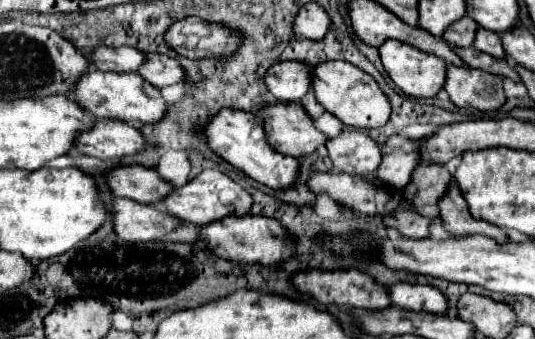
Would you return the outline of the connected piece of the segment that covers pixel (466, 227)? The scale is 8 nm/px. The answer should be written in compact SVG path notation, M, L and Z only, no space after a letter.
M451 183L449 191L445 193L445 197L439 201L439 207L441 207L441 217L443 217L443 223L445 227L453 233L453 235L489 235L493 237L497 243L507 243L509 237L505 235L503 229L499 227L493 227L485 221L477 221L471 217L469 213L469 207L457 187L457 183Z

